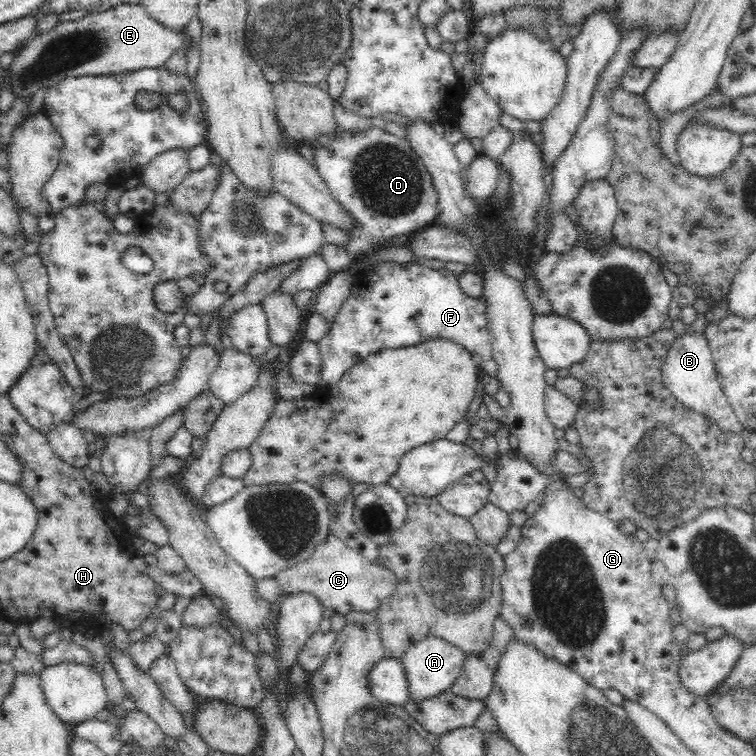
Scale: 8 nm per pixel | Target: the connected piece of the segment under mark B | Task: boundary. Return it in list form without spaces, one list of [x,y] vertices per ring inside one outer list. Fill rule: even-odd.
[[[693,332],[693,334],[684,333],[678,336],[668,349],[661,372],[666,388],[688,409],[710,417],[725,432],[740,434],[743,431],[744,428],[740,425],[734,409],[726,400],[718,380],[716,364],[705,334]]]

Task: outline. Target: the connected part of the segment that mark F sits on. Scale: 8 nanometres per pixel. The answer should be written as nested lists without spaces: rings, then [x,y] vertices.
[[[378,262],[372,267],[360,270],[354,282],[352,292],[336,314],[330,332],[317,343],[322,360],[322,375],[317,387],[330,388],[338,383],[352,366],[380,350],[406,348],[437,339],[450,340],[456,345],[463,346],[481,370],[491,378],[498,378],[498,366],[493,358],[488,331],[487,307],[482,298],[473,298],[461,290],[458,274],[446,267],[432,269],[416,263]]]

